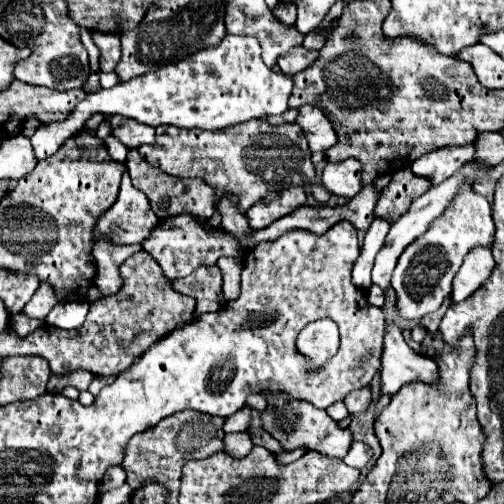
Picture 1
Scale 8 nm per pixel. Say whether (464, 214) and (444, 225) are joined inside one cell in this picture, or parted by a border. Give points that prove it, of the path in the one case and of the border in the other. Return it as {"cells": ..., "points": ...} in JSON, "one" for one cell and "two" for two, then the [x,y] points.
{"cells":"one","points":[[452,231]]}

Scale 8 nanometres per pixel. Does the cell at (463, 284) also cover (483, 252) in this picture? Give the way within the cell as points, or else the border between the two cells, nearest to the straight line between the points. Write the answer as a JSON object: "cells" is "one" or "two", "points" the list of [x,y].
{"cells":"one","points":[[468,266]]}

